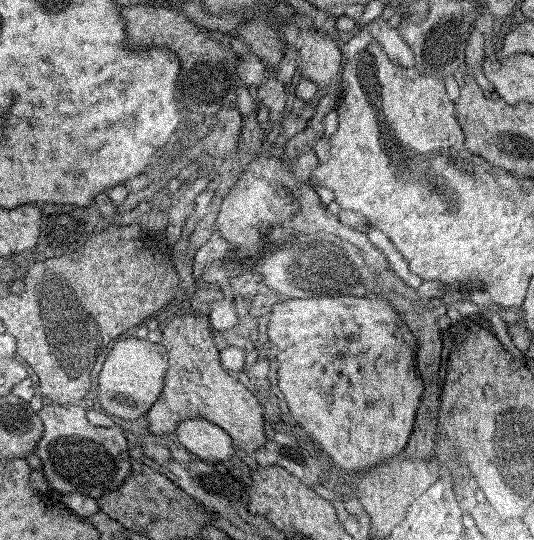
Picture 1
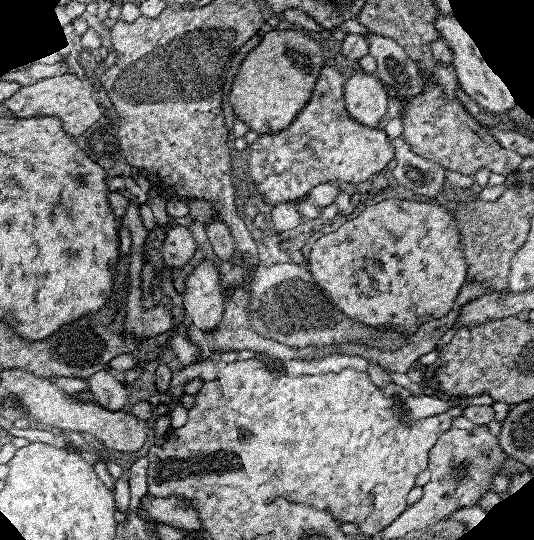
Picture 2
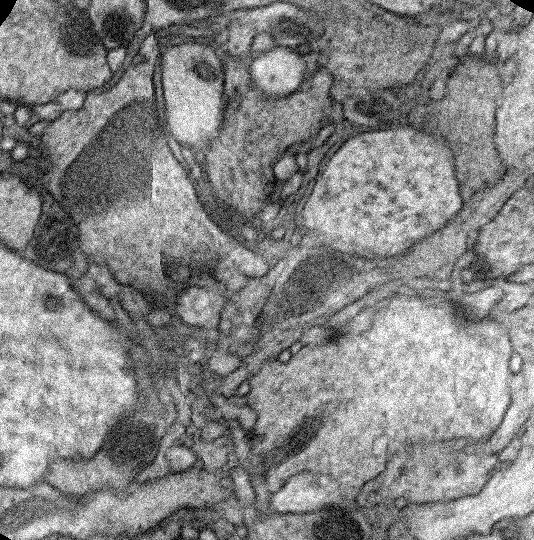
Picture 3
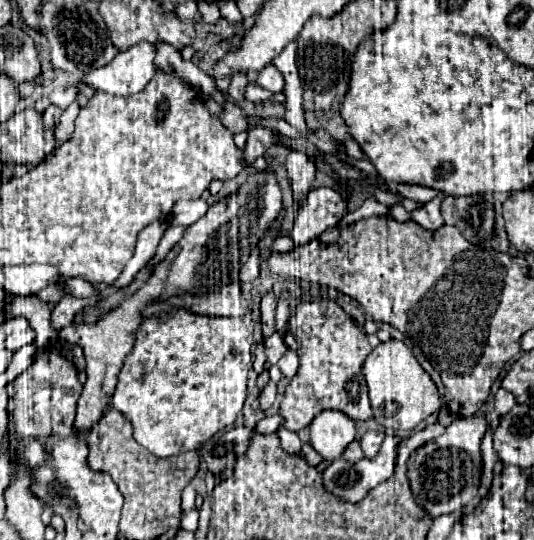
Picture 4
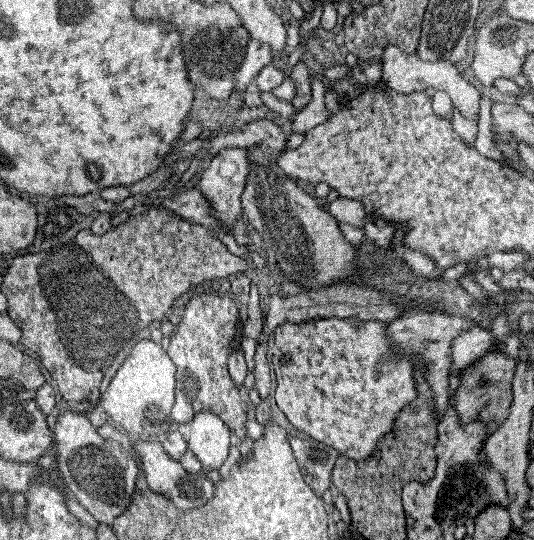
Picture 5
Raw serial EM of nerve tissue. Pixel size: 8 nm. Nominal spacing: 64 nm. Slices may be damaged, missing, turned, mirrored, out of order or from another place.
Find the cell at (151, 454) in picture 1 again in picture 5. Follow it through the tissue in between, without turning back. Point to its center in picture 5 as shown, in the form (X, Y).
(174, 444)

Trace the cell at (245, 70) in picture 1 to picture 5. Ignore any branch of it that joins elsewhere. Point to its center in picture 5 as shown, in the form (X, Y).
(270, 77)

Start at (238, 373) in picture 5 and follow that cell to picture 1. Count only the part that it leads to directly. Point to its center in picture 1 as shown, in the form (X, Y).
(232, 358)

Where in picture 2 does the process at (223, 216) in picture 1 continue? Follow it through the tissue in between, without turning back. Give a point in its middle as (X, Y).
(202, 303)

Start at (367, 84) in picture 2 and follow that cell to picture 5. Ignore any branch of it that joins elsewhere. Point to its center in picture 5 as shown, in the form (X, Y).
(209, 440)

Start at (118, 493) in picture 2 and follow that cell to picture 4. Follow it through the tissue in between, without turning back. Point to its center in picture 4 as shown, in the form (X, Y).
(187, 11)

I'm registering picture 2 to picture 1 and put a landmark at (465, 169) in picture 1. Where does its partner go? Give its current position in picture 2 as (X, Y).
(294, 480)

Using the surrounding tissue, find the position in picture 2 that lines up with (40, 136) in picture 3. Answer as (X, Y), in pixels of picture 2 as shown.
(111, 32)

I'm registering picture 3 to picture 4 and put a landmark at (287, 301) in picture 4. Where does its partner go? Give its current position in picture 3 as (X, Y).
(261, 227)

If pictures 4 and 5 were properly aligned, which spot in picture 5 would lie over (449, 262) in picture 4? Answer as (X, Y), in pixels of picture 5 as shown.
(90, 260)

